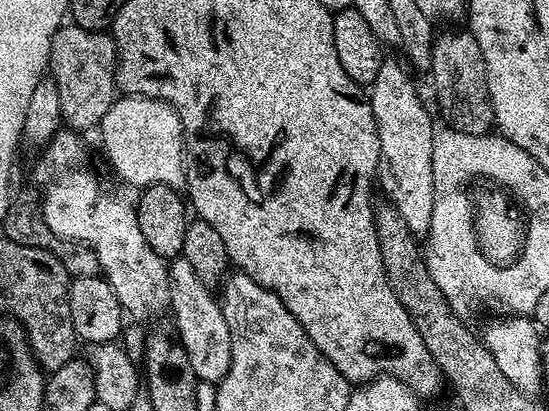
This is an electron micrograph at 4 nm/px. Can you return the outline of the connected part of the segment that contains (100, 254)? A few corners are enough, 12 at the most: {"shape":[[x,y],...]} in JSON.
{"shape":[[62,128],[38,153],[43,220],[92,250],[122,311],[165,314],[166,259]]}

